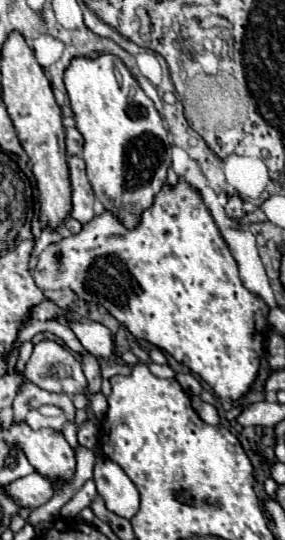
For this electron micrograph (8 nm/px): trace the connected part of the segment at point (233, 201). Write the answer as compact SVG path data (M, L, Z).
M233 194L233 196L229 196L229 202L227 202L227 206L225 206L225 212L227 212L227 216L229 218L235 218L235 220L239 220L239 218L243 218L243 200L237 196L237 194Z

